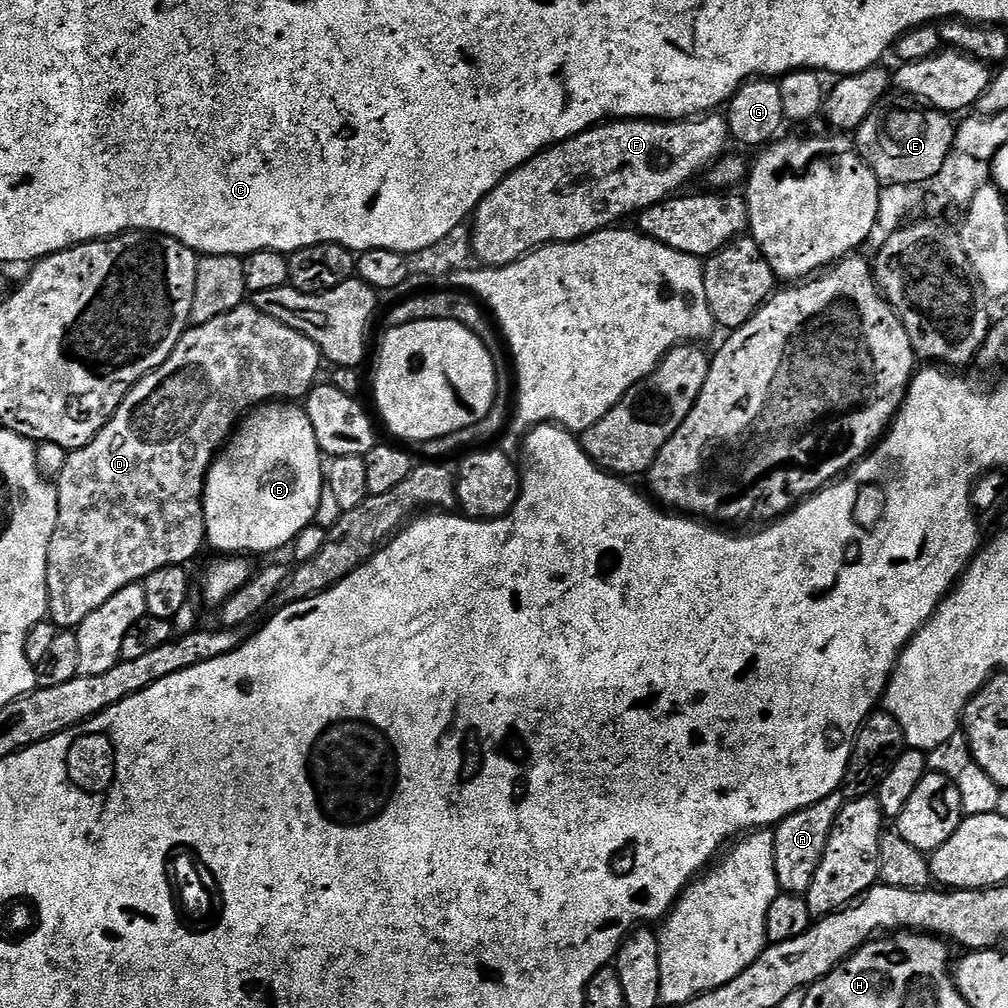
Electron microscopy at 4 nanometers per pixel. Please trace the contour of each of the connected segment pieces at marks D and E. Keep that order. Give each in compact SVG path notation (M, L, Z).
M245 302L240 304L234 310L230 310L226 314L222 314L218 318L214 318L214 322L206 322L205 324L197 324L189 327L184 333L183 338L178 342L178 346L174 346L174 350L170 354L170 358L166 358L166 362L162 362L162 366L158 366L150 374L146 374L131 388L124 396L122 406L118 406L118 410L108 419L106 426L98 433L94 439L86 446L81 448L73 448L67 453L68 456L64 460L64 465L60 468L60 480L55 481L56 493L58 494L58 526L54 526L54 538L50 538L50 554L46 562L46 586L48 587L48 615L47 619L51 620L60 630L75 630L90 614L94 614L94 610L98 610L98 606L102 606L102 602L110 602L110 598L114 598L114 594L118 594L118 590L122 590L131 584L141 583L150 574L154 574L154 570L162 570L166 566L174 566L175 564L187 565L188 560L192 560L200 552L200 547L205 547L206 533L204 530L204 484L208 481L208 471L212 468L212 461L216 459L218 453L223 449L226 441L231 437L234 429L243 421L245 415L257 406L269 402L300 402L307 397L317 383L316 375L320 372L320 364L322 365L322 357L320 347L314 342L310 342L310 338L303 336L298 330L294 330L290 326L286 326L282 322L278 322L274 318L270 318L266 314L262 314L257 308L252 307L251 303Z
M887 104L872 109L865 122L856 129L856 151L866 166L870 166L881 185L924 186L927 180L928 183L935 181L942 166L946 166L949 156L953 155L957 121L949 113L940 112L931 106L899 108L896 104Z

